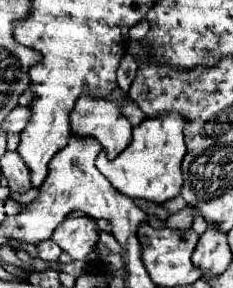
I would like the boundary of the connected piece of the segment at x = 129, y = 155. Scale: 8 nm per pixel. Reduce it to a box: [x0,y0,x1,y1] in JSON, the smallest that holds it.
[97,112,185,204]

